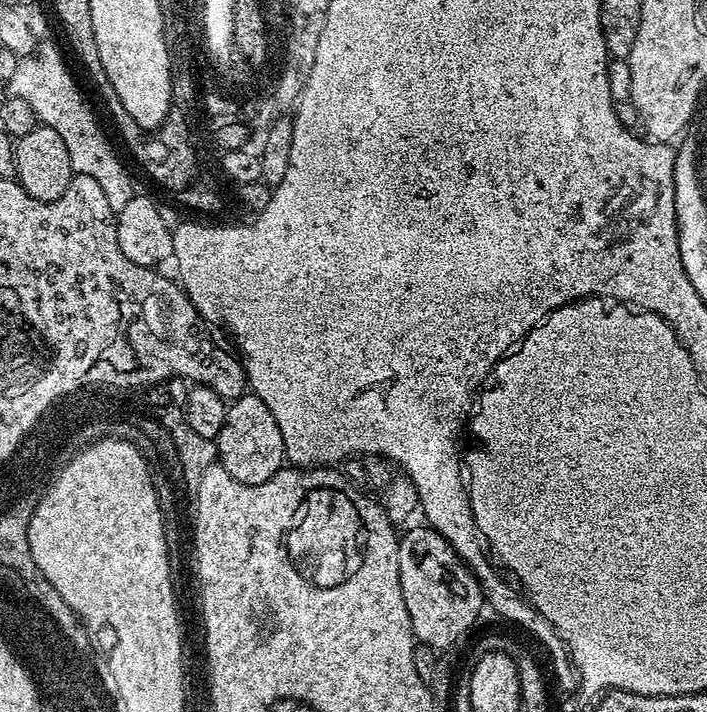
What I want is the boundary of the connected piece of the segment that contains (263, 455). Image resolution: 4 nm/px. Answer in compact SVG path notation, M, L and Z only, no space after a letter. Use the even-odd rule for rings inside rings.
M245 394L231 401L227 405L228 413L222 422L222 430L216 436L218 463L230 474L230 478L238 478L238 482L247 484L257 484L266 482L278 474L278 470L285 467L286 457L284 455L284 443L282 442L282 430L278 430L278 422L274 422L274 414L270 414L270 409L266 407L266 402L262 398Z

